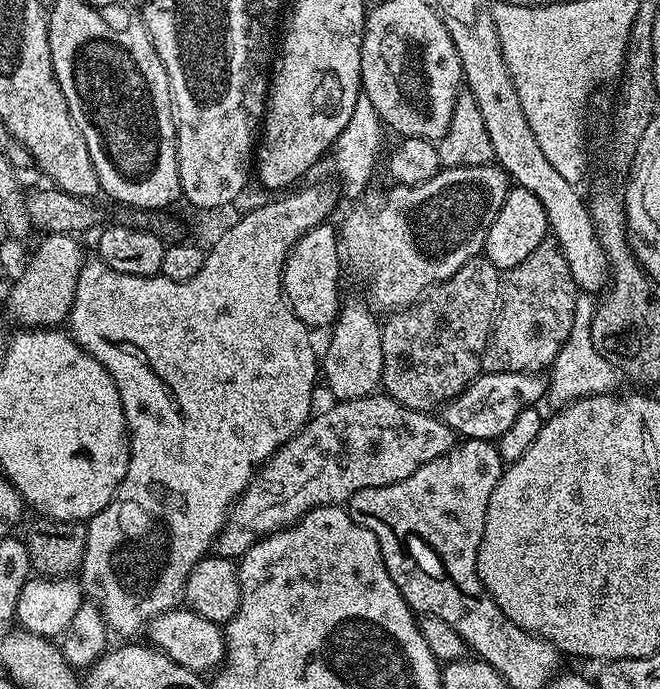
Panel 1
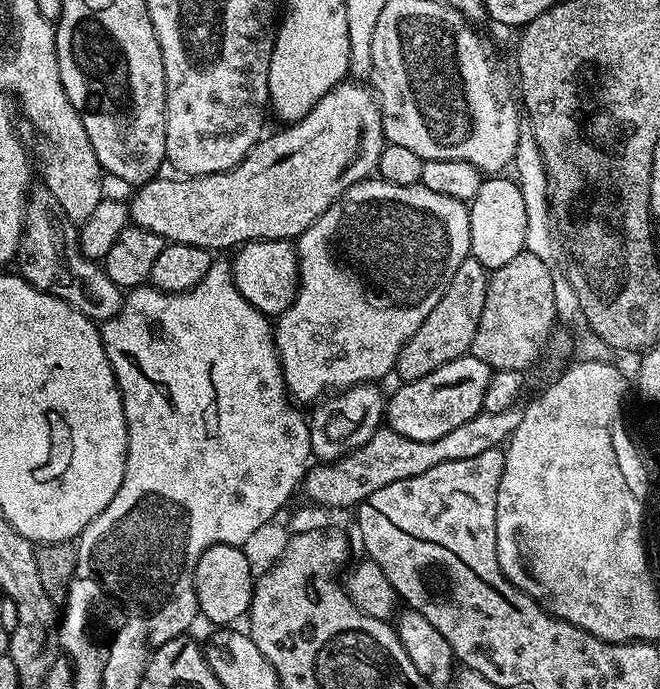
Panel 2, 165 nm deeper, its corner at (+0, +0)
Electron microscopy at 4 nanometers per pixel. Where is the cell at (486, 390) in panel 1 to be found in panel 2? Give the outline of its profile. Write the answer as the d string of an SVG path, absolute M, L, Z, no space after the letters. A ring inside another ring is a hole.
M469 354L438 366L438 370L422 378L401 383L401 388L386 400L387 427L406 438L414 438L414 442L434 442L434 438L458 430L462 422L470 422L483 409L493 371L486 362Z

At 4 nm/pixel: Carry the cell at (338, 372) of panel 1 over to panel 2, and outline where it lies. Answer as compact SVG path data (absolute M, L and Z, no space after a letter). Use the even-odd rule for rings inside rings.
M370 383L336 390L311 409L313 412L312 416L310 412L308 429L312 456L317 461L331 462L349 456L351 452L370 442L370 438L374 438L374 434L380 431L386 416L386 396L376 388L379 387L375 383Z

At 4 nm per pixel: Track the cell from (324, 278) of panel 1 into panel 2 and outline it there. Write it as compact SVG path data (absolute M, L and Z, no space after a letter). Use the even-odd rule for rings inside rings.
M251 240L249 244L239 245L231 257L232 277L238 286L238 294L250 302L262 315L269 318L279 318L294 302L296 289L300 286L300 260L296 256L296 245L289 240Z

